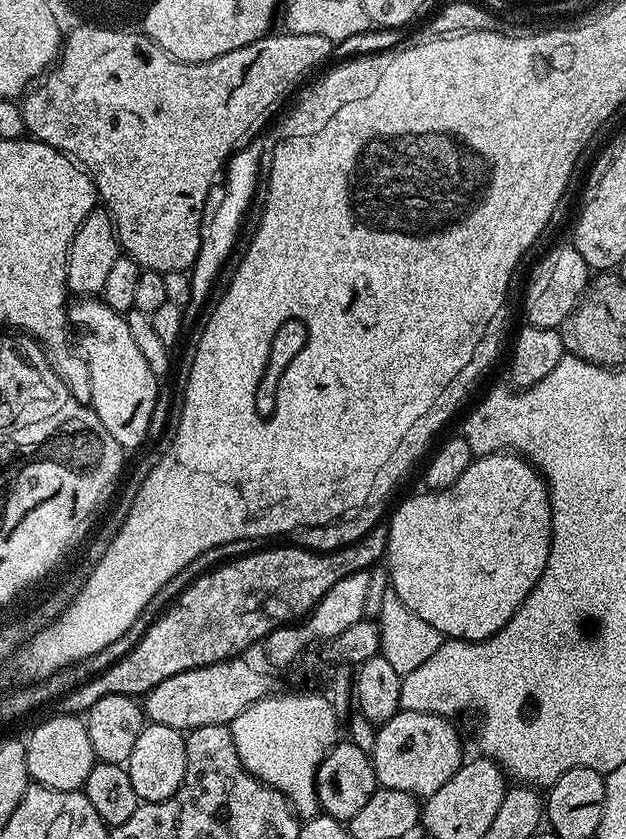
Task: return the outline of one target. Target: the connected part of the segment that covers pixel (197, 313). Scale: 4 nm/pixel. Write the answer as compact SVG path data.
M257 138L250 141L246 147L240 152L235 152L233 156L228 158L226 165L226 175L224 180L224 197L220 200L220 205L216 208L216 213L207 217L206 223L200 233L200 249L198 250L198 258L196 263L190 269L192 278L192 297L187 306L184 307L184 331L185 337L195 337L204 331L208 325L208 320L212 317L213 310L216 309L216 303L224 296L224 292L228 289L228 283L234 278L236 273L236 265L238 263L238 248L236 252L236 239L240 236L240 223L244 220L244 215L248 212L248 207L252 204L252 195L256 192L256 183L261 183L262 168L260 172L260 159L265 159L266 148L264 152L263 139Z

